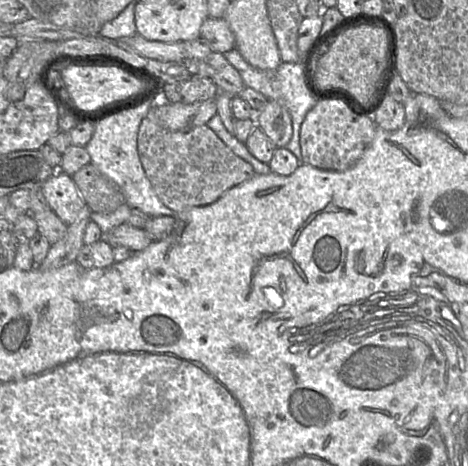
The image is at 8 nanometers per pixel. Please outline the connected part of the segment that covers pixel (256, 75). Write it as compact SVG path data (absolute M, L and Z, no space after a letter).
M236 49L223 54L227 61L239 72L245 87L250 87L262 93L269 100L278 101L288 109L292 120L293 133L285 148L296 156L300 164L304 164L300 149L300 129L307 113L317 104L317 100L312 97L304 84L301 61L297 63L282 62L275 70L260 70L247 63Z

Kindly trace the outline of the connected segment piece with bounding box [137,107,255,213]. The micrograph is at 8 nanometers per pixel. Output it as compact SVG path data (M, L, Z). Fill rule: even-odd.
M154 108L140 124L137 149L144 172L159 200L176 213L214 203L227 190L251 179L253 167L225 145L208 127L175 132L159 124Z

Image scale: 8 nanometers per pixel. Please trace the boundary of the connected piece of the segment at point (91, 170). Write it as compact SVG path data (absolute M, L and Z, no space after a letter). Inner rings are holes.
M91 163L71 177L91 212L110 213L125 204L120 188Z

